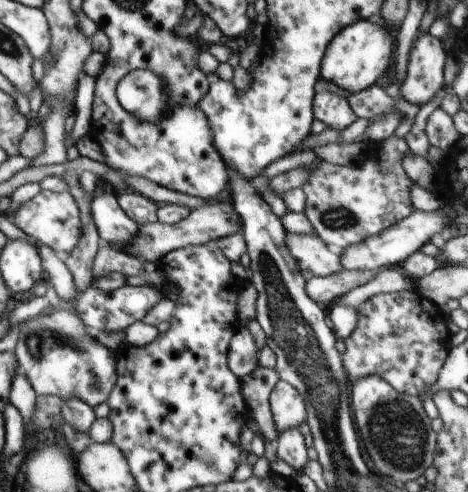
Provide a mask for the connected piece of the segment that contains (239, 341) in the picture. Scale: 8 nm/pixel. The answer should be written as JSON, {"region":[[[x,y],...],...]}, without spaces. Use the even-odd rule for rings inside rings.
{"region":[[[248,327],[240,329],[240,332],[232,337],[229,354],[229,366],[240,378],[252,374],[254,369],[259,366],[259,350],[256,347],[254,338],[250,334]]]}

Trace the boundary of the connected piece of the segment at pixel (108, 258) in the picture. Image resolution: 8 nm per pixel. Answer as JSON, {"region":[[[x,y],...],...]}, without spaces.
{"region":[[[108,244],[100,246],[97,256],[94,259],[92,276],[100,278],[111,272],[118,271],[126,274],[127,277],[140,276],[144,270],[143,262],[139,258],[132,257],[122,250]]]}

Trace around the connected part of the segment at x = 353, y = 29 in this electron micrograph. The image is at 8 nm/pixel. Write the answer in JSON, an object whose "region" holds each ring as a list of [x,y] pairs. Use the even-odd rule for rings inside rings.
{"region":[[[377,17],[358,20],[338,32],[325,51],[320,77],[352,94],[375,85],[380,76],[386,74],[396,55],[396,34],[383,27],[383,22]]]}

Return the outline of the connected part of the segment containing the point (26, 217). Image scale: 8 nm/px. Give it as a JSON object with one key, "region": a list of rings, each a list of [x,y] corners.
{"region":[[[41,190],[39,194],[24,202],[14,214],[7,216],[22,232],[38,241],[38,244],[52,248],[52,251],[59,255],[74,250],[82,236],[82,212],[80,212],[78,202],[68,191],[54,193]]]}

